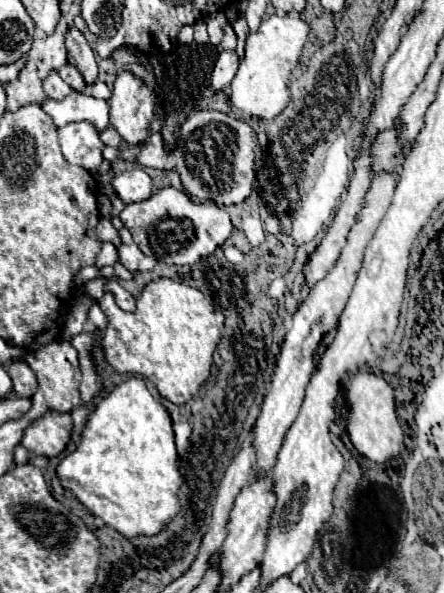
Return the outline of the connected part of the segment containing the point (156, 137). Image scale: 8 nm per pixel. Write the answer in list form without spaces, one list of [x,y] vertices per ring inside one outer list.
[[[153,134],[151,140],[149,140],[149,144],[141,144],[141,154],[139,154],[137,162],[141,166],[169,170],[167,168],[167,158],[169,158],[169,152],[163,150],[163,138],[161,138],[161,134]]]

